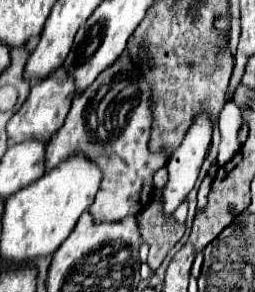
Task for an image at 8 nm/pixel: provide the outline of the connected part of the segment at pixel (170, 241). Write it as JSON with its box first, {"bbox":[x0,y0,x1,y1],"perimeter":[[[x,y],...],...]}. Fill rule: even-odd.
{"bbox":[137,201,185,271],"perimeter":[[[151,201],[147,209],[137,213],[137,225],[141,239],[149,243],[151,261],[159,261],[159,263],[149,263],[151,271],[155,271],[169,253],[169,249],[183,237],[185,225],[173,221],[173,217],[163,215],[159,201]]]}

